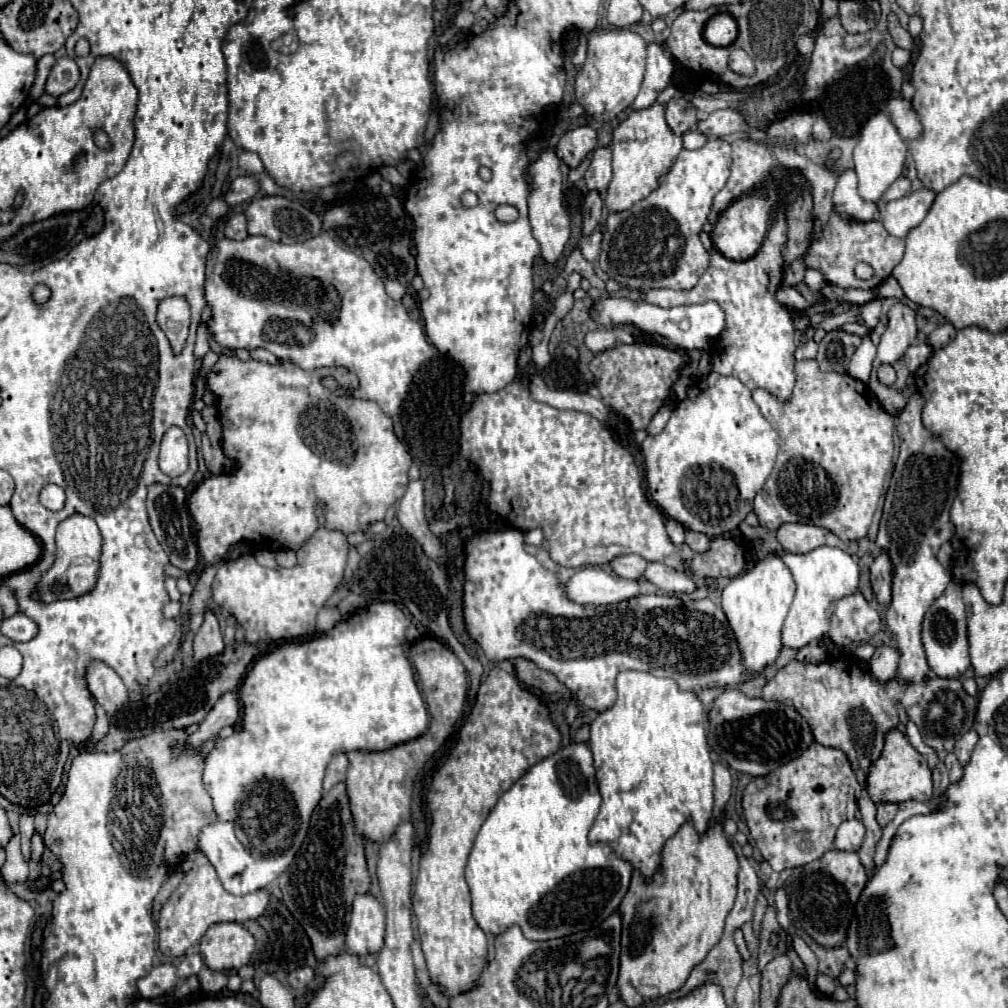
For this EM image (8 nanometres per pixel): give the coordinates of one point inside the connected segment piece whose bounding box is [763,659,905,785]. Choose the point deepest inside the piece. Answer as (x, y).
(844, 708)

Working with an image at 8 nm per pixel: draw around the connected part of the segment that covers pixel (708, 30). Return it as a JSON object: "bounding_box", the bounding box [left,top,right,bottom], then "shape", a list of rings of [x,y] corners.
{"bounding_box":[705,13,737,47],"shape":[[[727,13],[711,17],[709,23],[705,25],[705,39],[711,45],[727,47],[735,41],[735,35],[737,35],[737,23]]]}

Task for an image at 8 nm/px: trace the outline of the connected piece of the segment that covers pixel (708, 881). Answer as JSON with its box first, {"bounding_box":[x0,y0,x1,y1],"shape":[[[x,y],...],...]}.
{"bounding_box":[617,821,739,1007],"shape":[[[687,821],[663,847],[661,869],[653,875],[651,881],[643,879],[639,871],[631,875],[629,891],[623,897],[619,907],[623,915],[623,935],[621,935],[621,971],[617,979],[619,999],[627,1007],[637,1007],[645,1001],[639,987],[651,985],[659,989],[659,995],[669,995],[677,991],[689,977],[691,969],[699,965],[711,947],[717,945],[723,933],[723,923],[727,913],[735,903],[737,893],[737,871],[739,863],[731,843],[727,841],[721,823],[709,827],[705,835],[699,835],[691,821]]]}

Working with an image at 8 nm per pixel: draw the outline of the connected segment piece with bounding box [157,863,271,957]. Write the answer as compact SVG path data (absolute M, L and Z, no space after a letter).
M211 863L193 867L179 883L175 893L169 897L169 901L163 905L159 915L159 949L165 955L181 957L185 951L199 943L199 939L205 935L207 927L221 921L233 921L233 923L245 923L251 919L259 919L269 905L271 895L265 889L259 889L249 895L231 895L223 889L219 883L219 877L215 873L215 867Z

